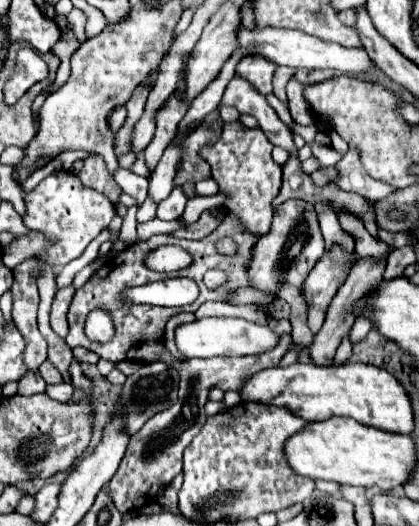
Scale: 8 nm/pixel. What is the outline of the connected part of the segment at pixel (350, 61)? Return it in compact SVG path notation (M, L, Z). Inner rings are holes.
M241 29L239 31L239 47L249 47L255 49L257 53L265 55L269 61L277 63L277 65L285 65L285 67L303 67L303 69L335 69L343 75L355 75L355 73L365 73L373 69L373 61L369 59L369 55L365 53L365 49L349 49L349 47L341 47L337 43L331 41L323 41L317 39L313 35L295 31L295 29Z

